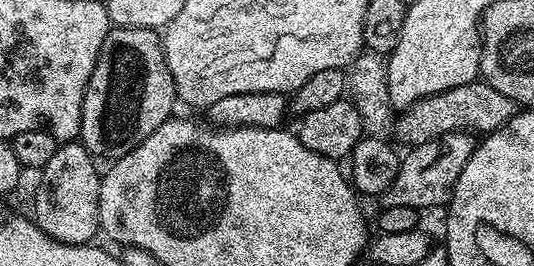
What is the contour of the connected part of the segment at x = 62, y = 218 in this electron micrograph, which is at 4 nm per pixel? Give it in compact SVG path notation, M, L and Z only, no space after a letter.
M81 142L60 143L57 154L38 173L39 189L35 192L35 225L45 234L49 234L57 242L66 244L91 244L94 236L100 235L99 226L99 181L100 169L95 169L96 157L88 152Z

